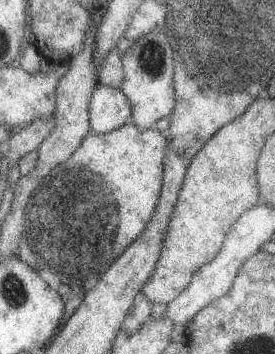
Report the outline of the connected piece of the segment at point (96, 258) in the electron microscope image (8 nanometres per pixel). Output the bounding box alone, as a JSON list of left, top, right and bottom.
[24,123,168,315]

